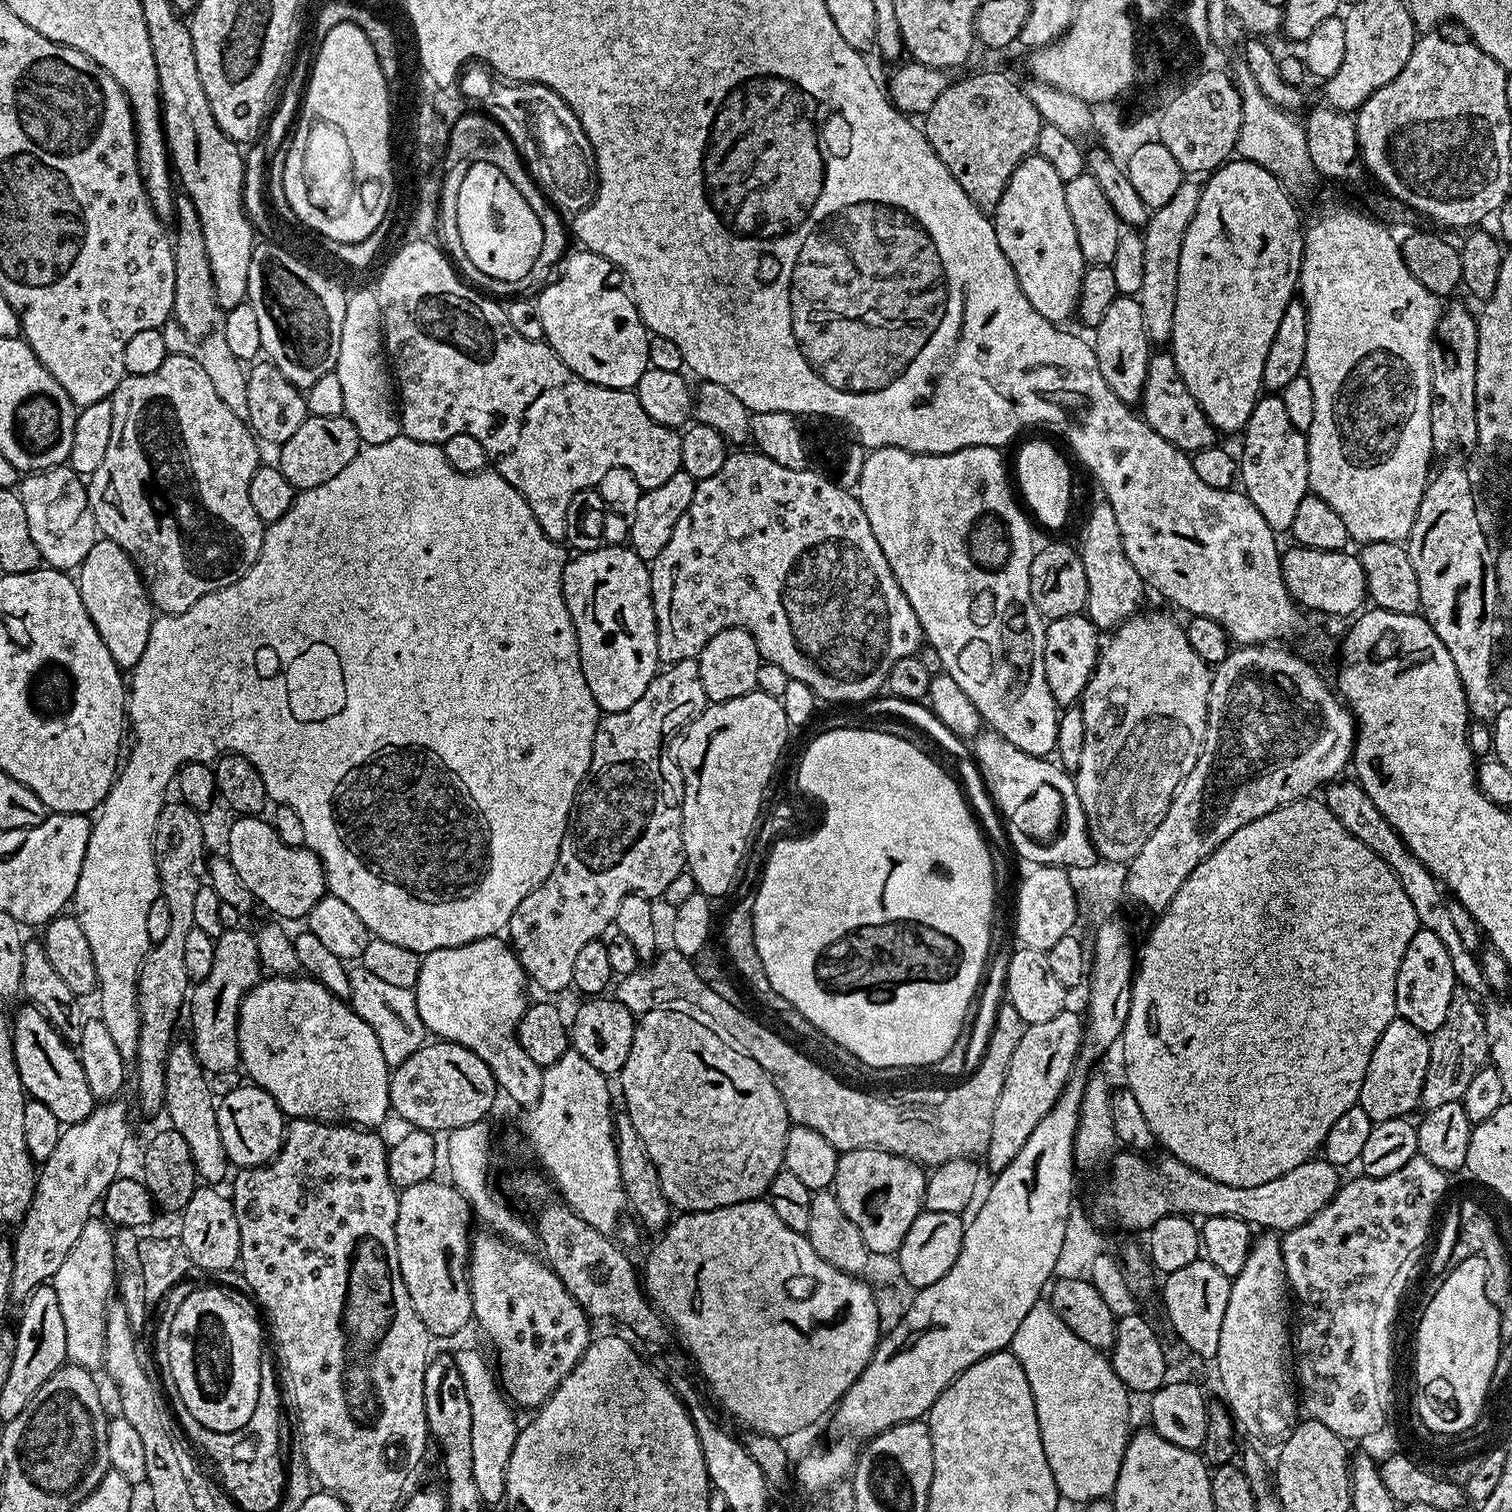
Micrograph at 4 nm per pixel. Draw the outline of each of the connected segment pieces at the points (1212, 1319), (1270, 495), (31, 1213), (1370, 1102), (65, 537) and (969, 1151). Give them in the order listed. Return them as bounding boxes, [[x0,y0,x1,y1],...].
[[1162,1258,1232,1362],[1238,394,1309,534],[12,1098,128,1305],[1358,1018,1429,1122],[18,466,98,569],[614,946,1026,1166]]

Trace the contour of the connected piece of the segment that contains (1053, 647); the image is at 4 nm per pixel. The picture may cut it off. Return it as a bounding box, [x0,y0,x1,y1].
[1044,615,1102,706]

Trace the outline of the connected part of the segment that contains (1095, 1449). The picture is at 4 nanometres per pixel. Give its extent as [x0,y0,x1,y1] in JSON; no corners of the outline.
[1010,1302,1128,1506]

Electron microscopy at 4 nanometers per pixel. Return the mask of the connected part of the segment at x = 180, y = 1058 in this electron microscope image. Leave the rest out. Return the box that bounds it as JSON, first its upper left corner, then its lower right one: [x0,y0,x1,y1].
[163,1043,230,1186]

